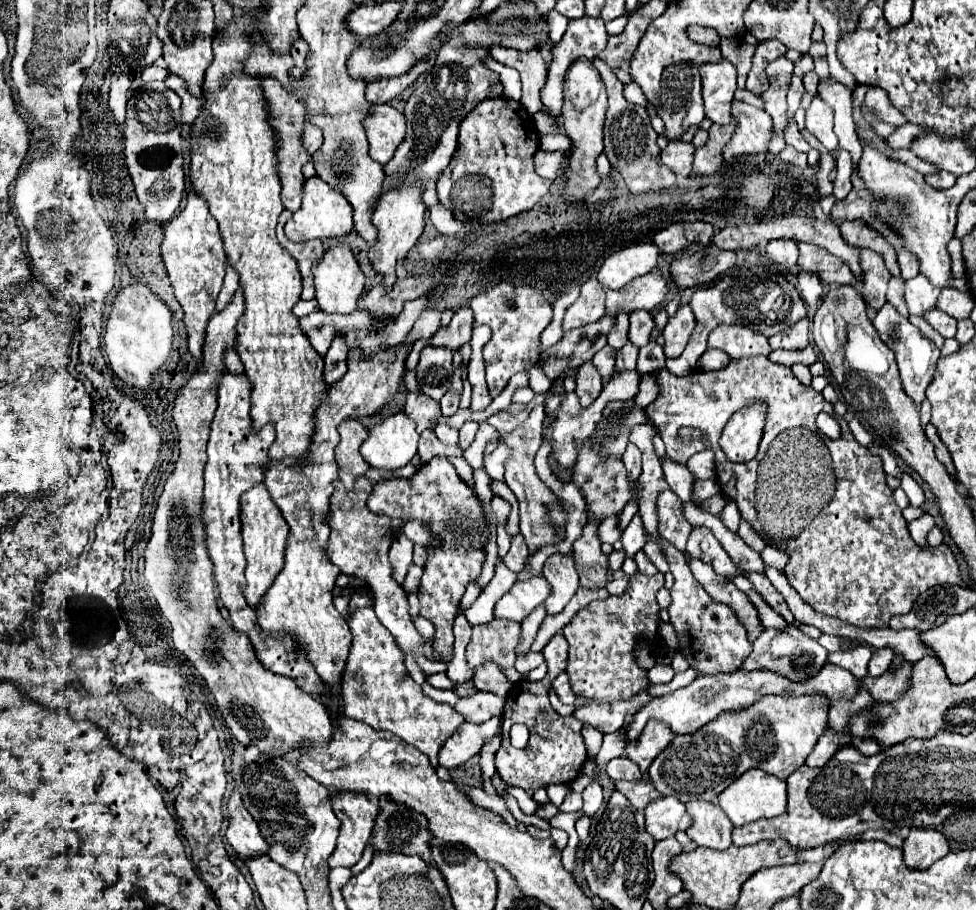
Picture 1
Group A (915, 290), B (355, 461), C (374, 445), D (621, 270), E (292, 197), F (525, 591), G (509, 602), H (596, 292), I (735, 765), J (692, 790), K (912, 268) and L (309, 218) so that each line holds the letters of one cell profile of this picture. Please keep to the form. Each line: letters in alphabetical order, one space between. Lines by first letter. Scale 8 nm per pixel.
A
B
C
D
E
F G
H
I J
K
L

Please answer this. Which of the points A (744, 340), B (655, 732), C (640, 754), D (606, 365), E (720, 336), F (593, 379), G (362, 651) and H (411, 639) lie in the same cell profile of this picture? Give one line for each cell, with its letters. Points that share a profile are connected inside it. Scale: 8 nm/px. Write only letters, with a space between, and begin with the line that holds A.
A E
B C
D
F
G
H

